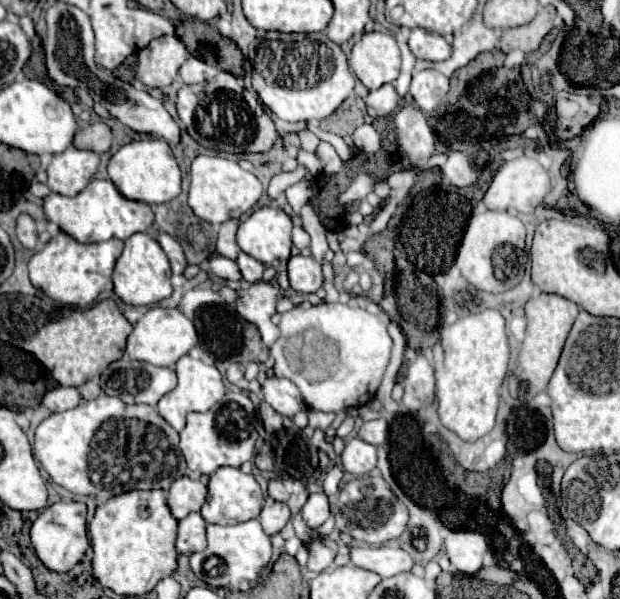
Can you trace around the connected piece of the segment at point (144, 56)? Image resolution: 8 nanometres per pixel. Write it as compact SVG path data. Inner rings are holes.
M175 35L153 39L145 49L139 51L137 79L147 87L167 87L177 77L179 67L189 57L183 41Z

